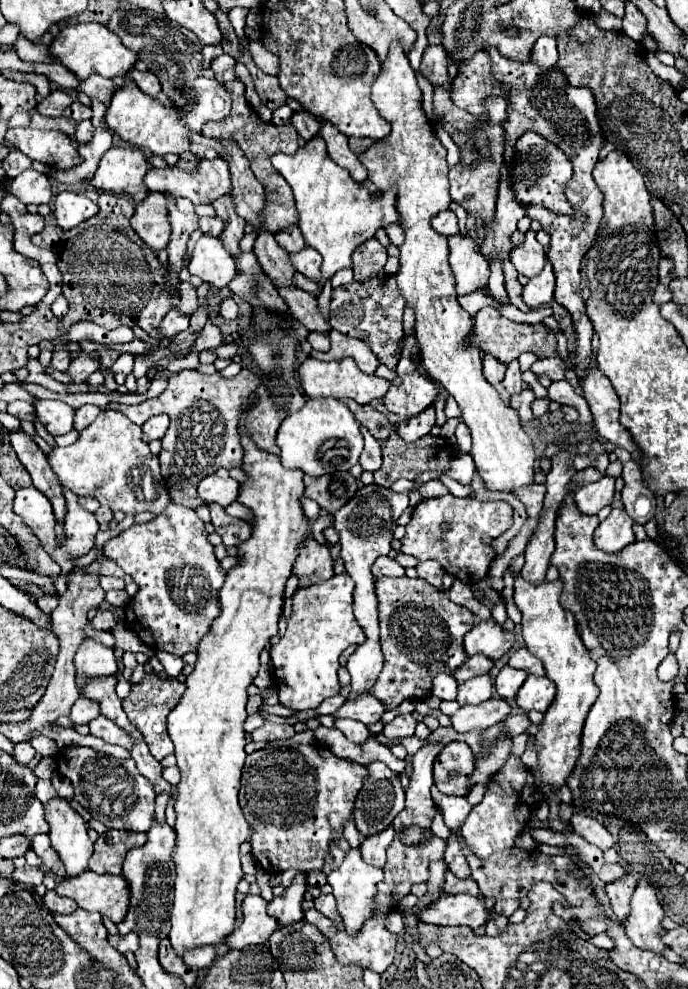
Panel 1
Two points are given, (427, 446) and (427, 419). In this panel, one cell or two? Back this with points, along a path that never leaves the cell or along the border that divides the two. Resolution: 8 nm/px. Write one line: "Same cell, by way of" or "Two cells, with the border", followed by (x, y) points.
Two cells, with the border (394, 427), (396, 431), (399, 431), (400, 437), (408, 443), (413, 443), (424, 437), (424, 435), (430, 434)

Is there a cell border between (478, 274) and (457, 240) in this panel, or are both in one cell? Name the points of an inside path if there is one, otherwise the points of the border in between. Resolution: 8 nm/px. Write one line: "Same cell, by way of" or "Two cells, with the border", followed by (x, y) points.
Same cell, by way of (463, 262)

